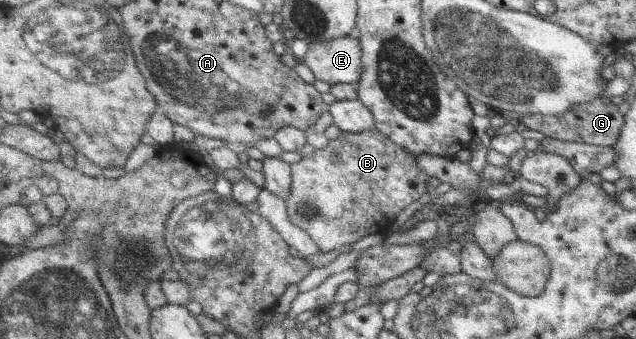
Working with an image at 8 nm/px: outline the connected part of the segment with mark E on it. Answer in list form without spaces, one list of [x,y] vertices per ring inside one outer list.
[[[351,36],[340,37],[337,40],[327,40],[312,44],[307,58],[302,61],[309,69],[313,70],[318,79],[322,79],[331,86],[339,83],[359,84],[363,77],[363,54],[364,47],[359,38]]]

